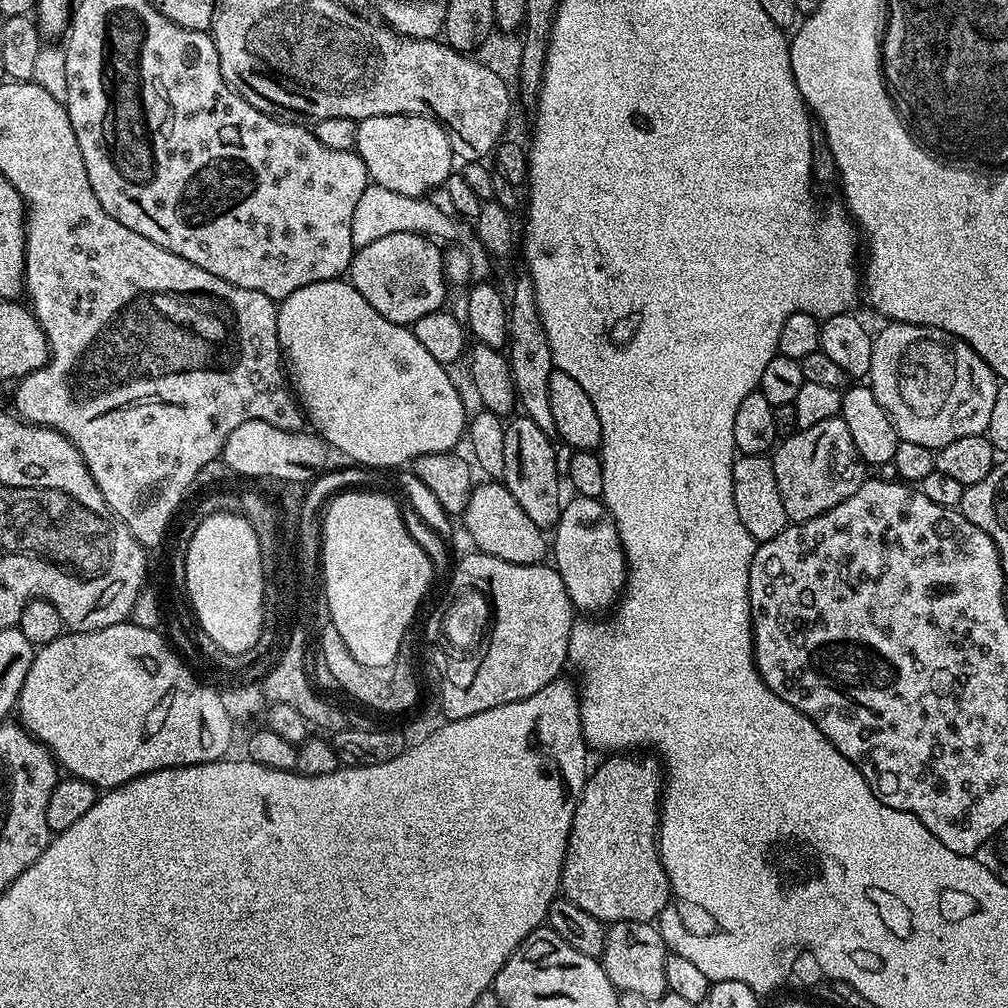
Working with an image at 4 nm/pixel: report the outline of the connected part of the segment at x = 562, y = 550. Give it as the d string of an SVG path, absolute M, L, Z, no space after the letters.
M573 495L573 500L563 505L560 517L550 536L550 560L556 573L566 586L566 594L573 609L580 614L600 614L603 608L611 609L619 595L624 591L626 565L624 562L624 547L620 544L620 535L616 529L614 518L608 512L608 507L595 496Z

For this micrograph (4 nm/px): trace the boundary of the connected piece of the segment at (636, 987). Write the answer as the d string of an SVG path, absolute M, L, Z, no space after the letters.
M618 922L607 925L602 963L610 982L620 992L642 994L642 998L653 1002L659 1000L668 991L664 970L665 959L666 945L655 923Z

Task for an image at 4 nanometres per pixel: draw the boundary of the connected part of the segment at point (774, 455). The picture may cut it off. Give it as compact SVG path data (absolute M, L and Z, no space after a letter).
M831 416L826 422L818 422L818 426L810 426L793 431L793 436L788 436L779 441L775 445L774 451L771 453L770 459L774 466L774 478L778 478L778 494L782 494L782 507L786 510L789 521L794 524L801 524L810 518L818 518L818 514L826 514L826 510L834 510L834 506L838 506L838 502L846 502L846 498L850 498L850 494L854 494L854 490L858 490L858 486L862 486L866 479L866 465L862 457L858 454L858 446L854 446L854 438L850 438L850 430L846 426L846 422L842 417Z

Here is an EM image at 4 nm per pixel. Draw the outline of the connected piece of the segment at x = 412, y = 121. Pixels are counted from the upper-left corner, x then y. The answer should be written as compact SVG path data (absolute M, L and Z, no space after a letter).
M375 116L361 120L356 125L354 151L365 163L369 181L375 187L421 198L445 183L454 161L448 135L429 116Z

